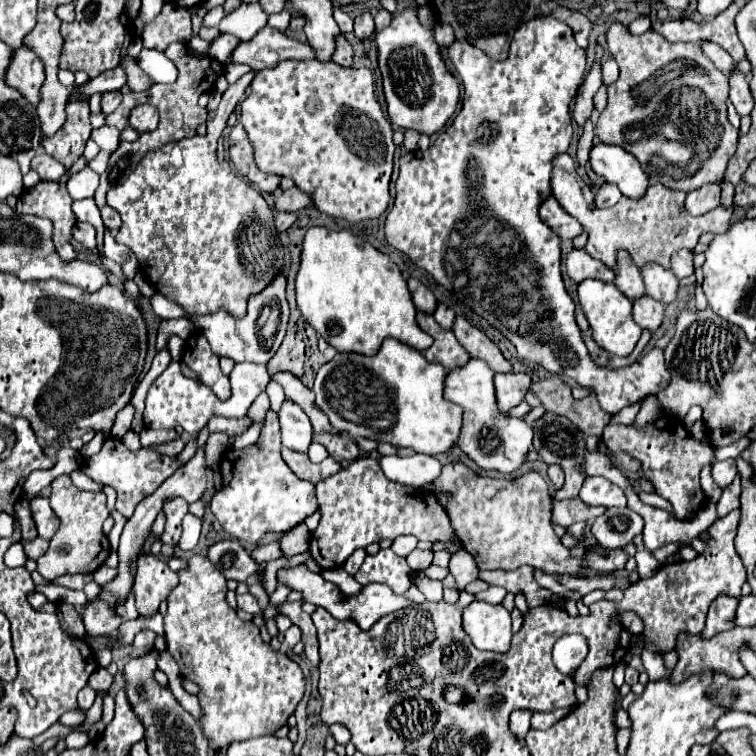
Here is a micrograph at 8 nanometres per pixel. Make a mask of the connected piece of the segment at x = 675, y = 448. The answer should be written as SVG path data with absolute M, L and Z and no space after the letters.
M662 417L652 425L644 425L642 429L628 425L606 425L602 439L610 453L626 453L640 461L640 469L636 473L626 473L630 483L638 483L640 479L652 483L654 491L672 505L676 519L690 521L696 517L706 501L700 487L700 469L708 463L714 463L714 457L712 447L694 439L682 421L674 417Z

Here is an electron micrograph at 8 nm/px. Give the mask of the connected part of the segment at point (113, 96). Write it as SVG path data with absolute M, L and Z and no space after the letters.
M120 91L104 93L104 95L102 95L102 111L104 111L106 115L112 113L112 111L120 105L120 99L122 99L122 93L120 93Z

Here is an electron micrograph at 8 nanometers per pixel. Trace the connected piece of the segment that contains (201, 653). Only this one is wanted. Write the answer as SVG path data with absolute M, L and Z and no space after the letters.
M192 555L188 559L188 569L182 569L178 573L180 577L180 583L172 589L172 595L168 595L168 613L164 617L164 637L166 637L166 647L168 647L168 653L176 659L176 663L180 665L180 675L184 679L190 679L194 681L200 691L198 691L198 701L200 701L200 709L202 709L202 715L200 715L200 725L202 725L202 733L204 737L208 739L210 743L210 749L214 753L218 751L226 751L230 747L232 741L246 741L246 739L252 739L252 737L260 737L260 735L274 735L280 727L284 727L288 723L288 717L296 711L296 705L302 701L304 697L304 691L306 691L306 681L304 681L304 675L302 675L302 669L298 667L298 663L294 663L288 655L280 653L280 651L274 651L268 643L262 641L260 637L260 631L258 627L252 623L252 621L242 621L236 611L226 603L226 579L224 575L218 571L218 567L214 567L204 555Z

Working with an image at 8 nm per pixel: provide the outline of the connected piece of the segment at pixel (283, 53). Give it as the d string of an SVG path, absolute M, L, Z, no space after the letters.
M266 25L250 41L240 43L232 53L232 59L234 63L246 63L254 71L260 71L276 67L286 59L314 59L314 53L308 43L294 41Z

